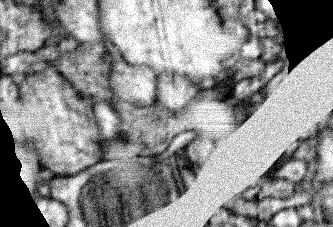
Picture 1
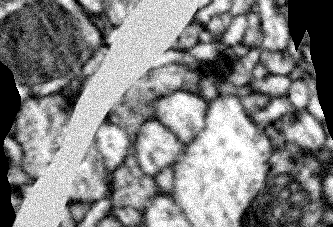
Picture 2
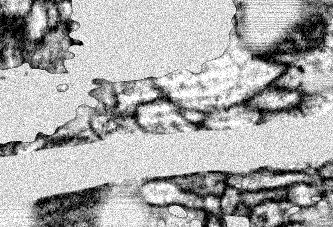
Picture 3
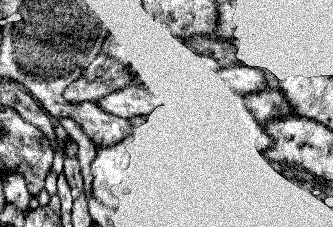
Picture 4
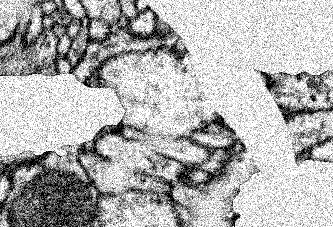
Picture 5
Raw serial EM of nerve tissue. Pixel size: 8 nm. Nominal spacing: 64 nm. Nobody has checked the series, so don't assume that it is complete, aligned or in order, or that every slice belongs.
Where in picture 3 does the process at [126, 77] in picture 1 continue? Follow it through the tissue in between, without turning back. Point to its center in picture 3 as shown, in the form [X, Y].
[160, 118]

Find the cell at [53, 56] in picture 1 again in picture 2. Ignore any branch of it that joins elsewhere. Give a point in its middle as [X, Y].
[108, 225]

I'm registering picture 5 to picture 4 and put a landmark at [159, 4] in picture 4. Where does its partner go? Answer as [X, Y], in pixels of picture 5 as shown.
[126, 220]

